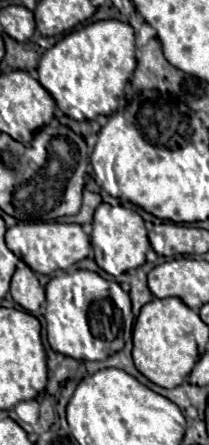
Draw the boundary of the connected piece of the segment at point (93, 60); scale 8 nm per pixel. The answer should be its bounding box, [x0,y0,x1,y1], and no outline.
[38,19,136,121]

